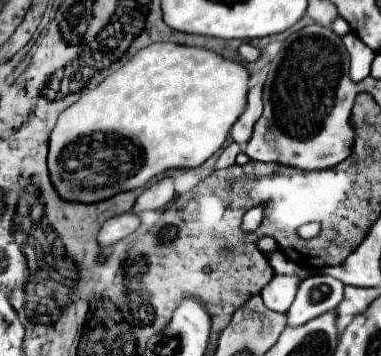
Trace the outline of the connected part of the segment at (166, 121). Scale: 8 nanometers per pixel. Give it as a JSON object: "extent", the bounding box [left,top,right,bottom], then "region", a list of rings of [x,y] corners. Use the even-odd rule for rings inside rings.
{"extent":[47,43,249,203],"region":[[[153,43],[145,49],[141,49],[133,59],[129,59],[121,69],[117,69],[115,73],[111,73],[109,77],[105,77],[105,81],[101,81],[95,89],[85,91],[71,107],[67,107],[59,119],[55,129],[49,135],[49,153],[47,153],[47,169],[49,169],[49,179],[57,191],[57,195],[63,201],[75,201],[75,203],[97,203],[97,201],[105,201],[111,199],[123,191],[131,191],[131,189],[139,189],[145,187],[147,181],[155,175],[165,173],[167,169],[195,169],[201,163],[205,163],[229,137],[229,129],[233,127],[233,123],[237,121],[241,109],[245,107],[245,97],[247,97],[247,81],[249,81],[249,73],[247,69],[237,63],[237,61],[229,61],[223,59],[219,55],[215,55],[213,51],[207,49],[197,49],[197,47],[183,47],[183,45],[175,45],[175,43]]]}

